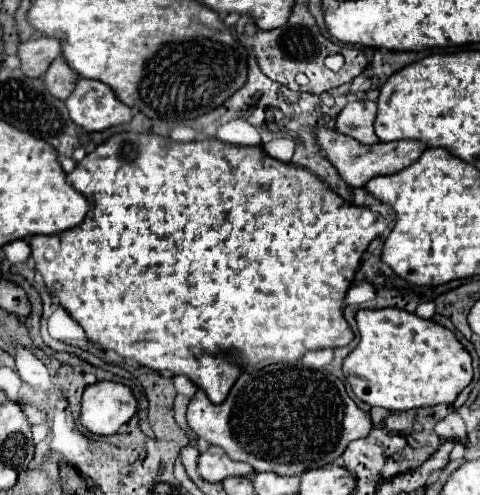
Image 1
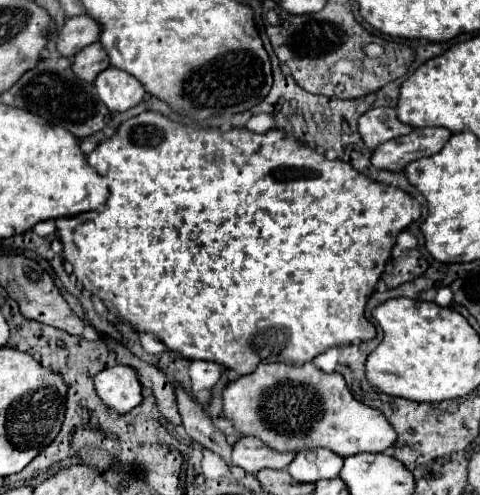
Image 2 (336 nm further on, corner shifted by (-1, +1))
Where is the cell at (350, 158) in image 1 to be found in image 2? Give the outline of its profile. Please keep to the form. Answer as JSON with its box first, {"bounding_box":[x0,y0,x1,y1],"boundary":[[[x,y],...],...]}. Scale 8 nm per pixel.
{"bounding_box":[370,127,452,171],"boundary":[[[444,127],[412,129],[412,133],[404,137],[396,137],[392,141],[378,145],[372,151],[370,161],[376,169],[402,171],[408,163],[438,153],[444,147],[444,143],[450,139],[450,135],[452,133]]]}

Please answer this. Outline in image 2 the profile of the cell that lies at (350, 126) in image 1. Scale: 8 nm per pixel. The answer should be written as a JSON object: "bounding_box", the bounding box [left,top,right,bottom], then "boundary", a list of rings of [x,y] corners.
{"bounding_box":[358,107,412,149],"boundary":[[[376,107],[366,111],[358,119],[358,133],[366,147],[374,149],[376,145],[396,139],[400,135],[408,135],[412,131],[410,125],[402,125],[392,107]]]}

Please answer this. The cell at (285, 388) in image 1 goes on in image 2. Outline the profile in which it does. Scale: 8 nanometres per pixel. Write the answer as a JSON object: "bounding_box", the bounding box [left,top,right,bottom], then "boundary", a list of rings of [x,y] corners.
{"bounding_box":[222,363,396,457],"boundary":[[[262,363],[250,375],[230,381],[222,391],[222,411],[224,417],[234,423],[234,429],[242,435],[258,437],[266,447],[278,453],[300,453],[312,449],[330,449],[338,457],[358,455],[358,453],[382,453],[396,441],[396,431],[386,421],[378,409],[366,407],[356,401],[346,387],[340,373],[324,373],[314,363],[304,363],[300,367],[286,363]]]}

